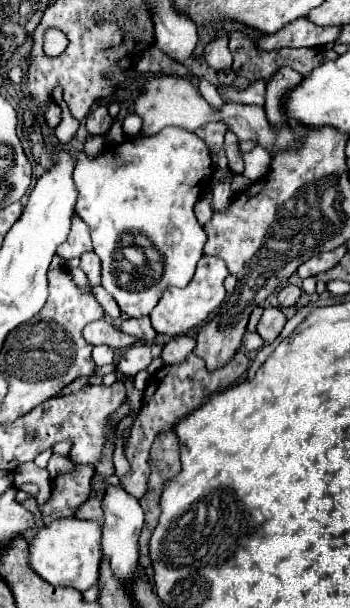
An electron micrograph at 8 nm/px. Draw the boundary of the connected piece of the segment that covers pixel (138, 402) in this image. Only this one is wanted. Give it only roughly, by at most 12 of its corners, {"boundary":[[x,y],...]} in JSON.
{"boundary":[[125,375],[124,386],[130,405],[129,417],[142,406],[143,392]]}

